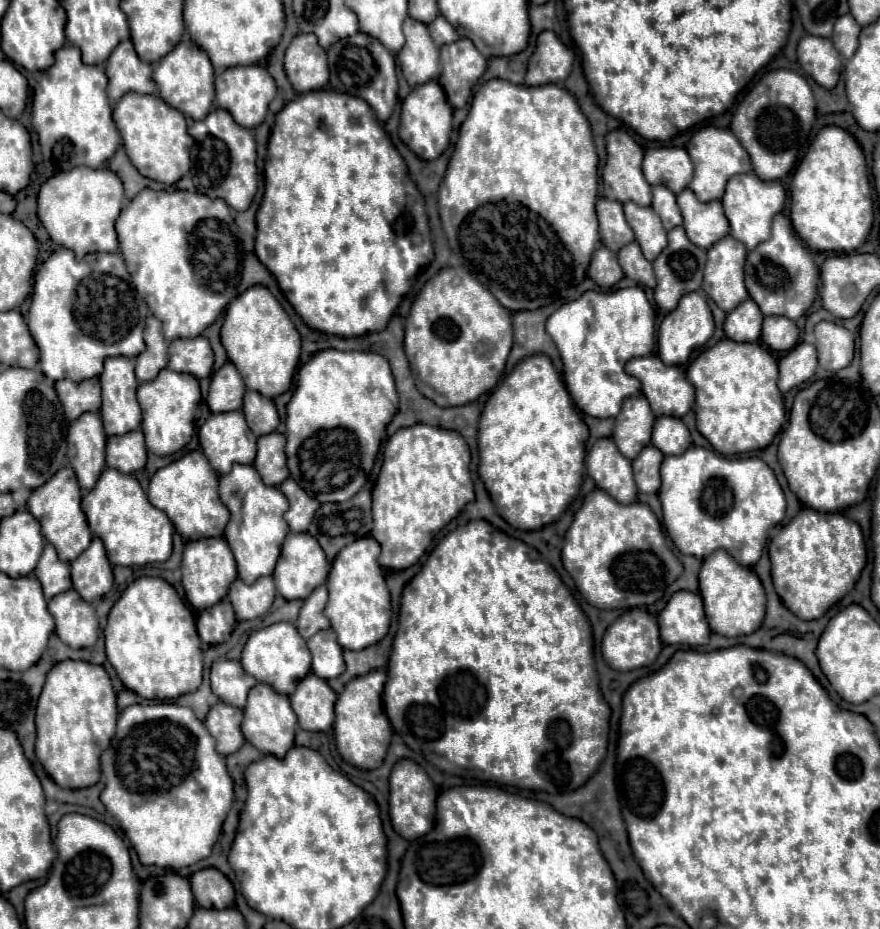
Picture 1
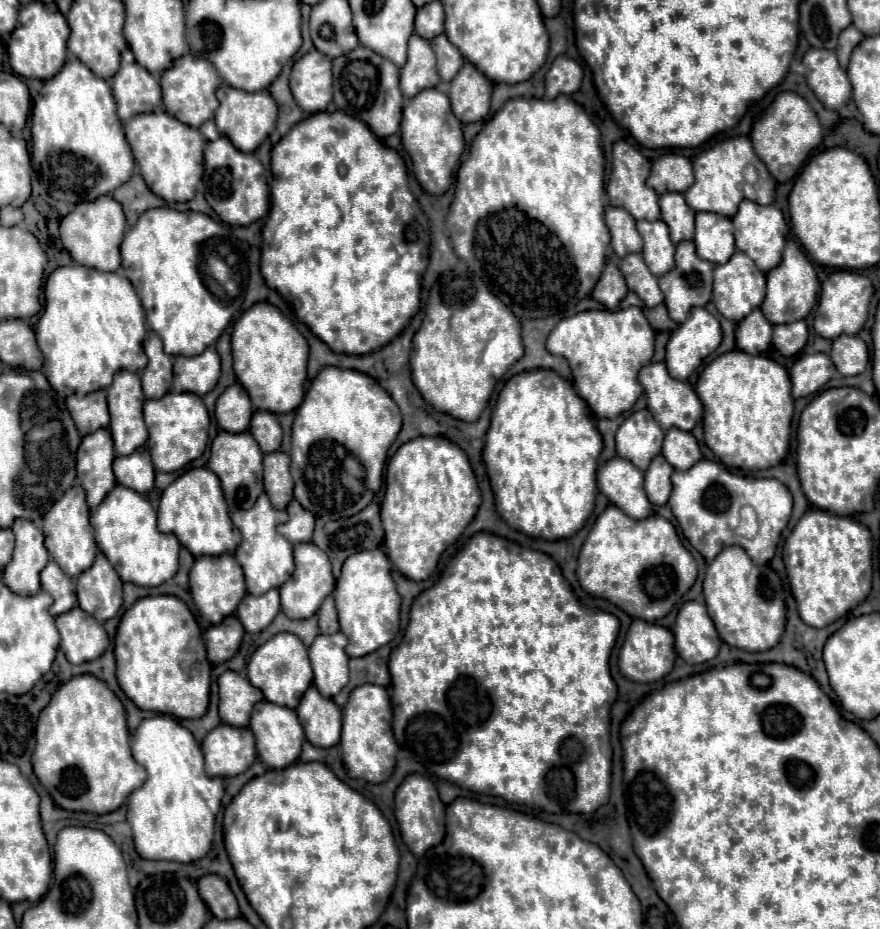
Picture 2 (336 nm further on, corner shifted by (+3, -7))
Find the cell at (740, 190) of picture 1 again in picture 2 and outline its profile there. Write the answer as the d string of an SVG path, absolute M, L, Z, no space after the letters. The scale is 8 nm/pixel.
M744 199L738 207L738 213L732 217L734 223L734 237L736 237L736 249L744 251L760 271L770 271L776 263L780 263L780 255L786 243L786 221L782 211L776 205L758 205L754 201Z

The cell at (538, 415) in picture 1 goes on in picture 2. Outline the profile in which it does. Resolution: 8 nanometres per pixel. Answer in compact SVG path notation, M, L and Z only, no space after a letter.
M532 369L514 375L506 381L498 395L482 451L486 473L496 497L498 515L512 529L518 529L530 537L540 537L546 541L572 537L578 529L582 529L594 509L596 459L600 451L602 437L594 425L594 417L588 407L584 407L584 401L576 395L576 389L568 379L562 379L550 369Z

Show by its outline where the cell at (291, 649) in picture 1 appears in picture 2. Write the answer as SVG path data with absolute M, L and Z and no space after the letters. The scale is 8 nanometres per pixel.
M278 633L260 645L248 661L248 679L254 687L260 687L270 703L294 709L300 703L304 691L312 685L312 667L304 643L292 633Z

